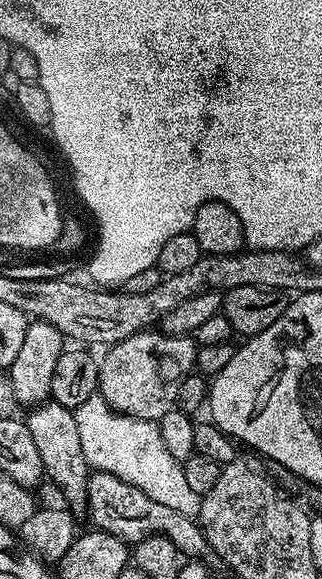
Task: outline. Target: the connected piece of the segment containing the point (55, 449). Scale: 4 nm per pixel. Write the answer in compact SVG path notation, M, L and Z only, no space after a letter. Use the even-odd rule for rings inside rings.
M53 399L34 405L31 412L25 416L25 423L29 434L33 434L33 442L37 451L41 453L41 462L46 479L52 480L59 487L59 492L64 496L66 507L76 514L87 511L87 478L89 465L85 453L81 450L81 437L77 431L77 418L74 411L61 406Z

